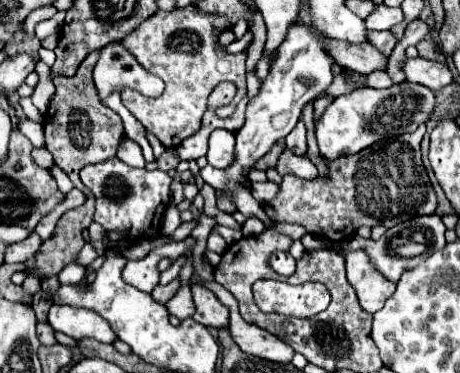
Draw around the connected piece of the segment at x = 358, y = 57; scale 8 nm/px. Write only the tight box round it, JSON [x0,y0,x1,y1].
[324,38,388,74]

